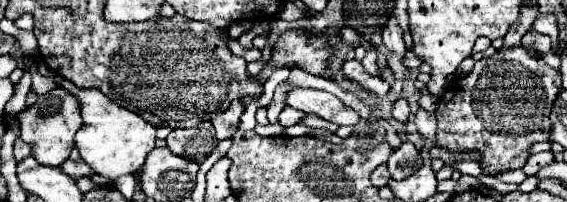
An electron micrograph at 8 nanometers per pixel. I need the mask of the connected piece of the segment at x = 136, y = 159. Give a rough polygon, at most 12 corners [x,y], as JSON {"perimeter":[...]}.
{"perimeter":[[78,89],[82,159],[108,181],[134,173],[156,127]]}

